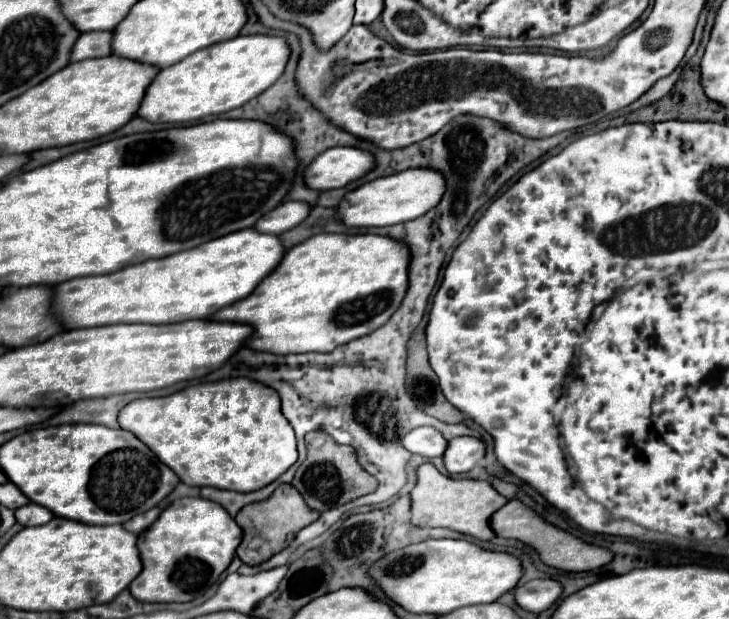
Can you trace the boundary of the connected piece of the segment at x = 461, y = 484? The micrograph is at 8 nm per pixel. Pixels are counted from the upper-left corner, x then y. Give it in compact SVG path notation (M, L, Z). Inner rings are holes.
M424 463L418 467L418 483L410 491L412 497L412 523L420 527L448 527L460 531L464 535L472 535L482 541L490 541L496 537L490 527L490 517L508 503L504 495L500 495L490 481L474 481L474 479L452 479L440 473L432 463Z

